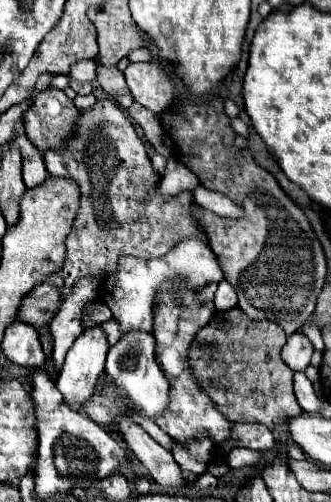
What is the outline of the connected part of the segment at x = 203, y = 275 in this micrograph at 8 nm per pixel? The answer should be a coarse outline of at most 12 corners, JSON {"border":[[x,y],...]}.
{"border":[[203,240],[165,258],[121,258],[99,292],[123,332],[153,328],[155,294],[167,278],[221,282]]}

